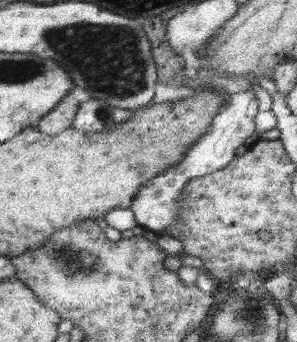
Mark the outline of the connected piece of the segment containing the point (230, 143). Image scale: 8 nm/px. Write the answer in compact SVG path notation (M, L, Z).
M251 87L246 91L228 95L225 105L213 117L213 122L207 131L185 151L185 158L173 165L173 168L167 168L163 173L145 181L139 187L133 202L129 205L138 226L157 235L160 235L167 226L171 226L179 214L177 202L179 202L183 186L191 179L225 168L235 156L235 148L243 145L245 138L253 134L254 116L257 112L257 99Z

